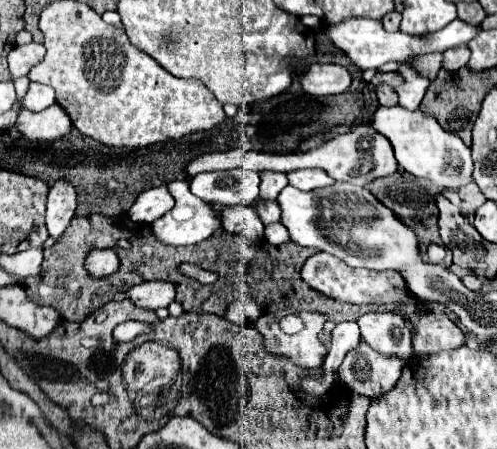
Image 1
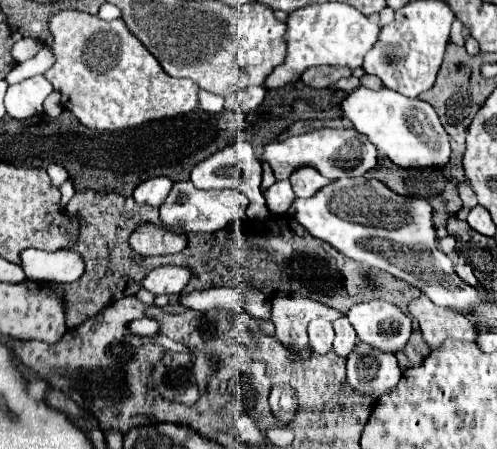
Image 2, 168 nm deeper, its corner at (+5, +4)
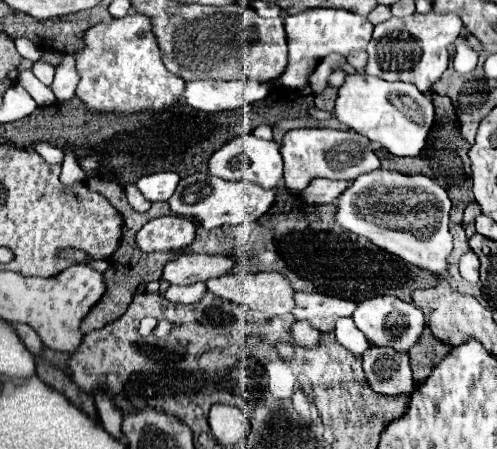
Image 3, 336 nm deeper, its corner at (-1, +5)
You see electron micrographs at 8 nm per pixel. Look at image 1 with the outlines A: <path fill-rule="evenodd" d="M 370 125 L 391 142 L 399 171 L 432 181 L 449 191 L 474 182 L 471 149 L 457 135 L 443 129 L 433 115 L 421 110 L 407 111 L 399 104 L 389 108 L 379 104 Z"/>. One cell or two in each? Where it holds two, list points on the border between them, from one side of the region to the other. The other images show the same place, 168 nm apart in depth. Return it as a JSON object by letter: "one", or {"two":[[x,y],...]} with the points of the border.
{"A":"one"}

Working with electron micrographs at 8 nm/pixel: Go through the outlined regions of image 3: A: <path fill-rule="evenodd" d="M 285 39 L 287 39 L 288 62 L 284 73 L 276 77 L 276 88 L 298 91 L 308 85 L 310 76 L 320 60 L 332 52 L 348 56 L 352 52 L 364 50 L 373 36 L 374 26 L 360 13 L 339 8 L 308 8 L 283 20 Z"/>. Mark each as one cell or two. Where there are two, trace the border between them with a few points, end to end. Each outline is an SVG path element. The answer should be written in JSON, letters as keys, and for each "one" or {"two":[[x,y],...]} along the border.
{"A":"one"}

